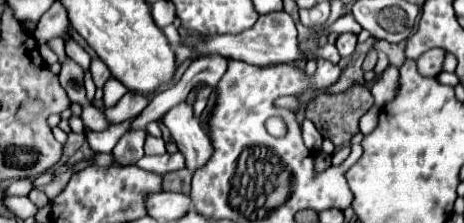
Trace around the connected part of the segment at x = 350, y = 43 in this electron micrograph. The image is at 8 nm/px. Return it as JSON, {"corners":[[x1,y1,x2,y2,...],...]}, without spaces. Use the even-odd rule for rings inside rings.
{"corners":[[340,34,336,40,336,48,340,56,350,56,356,48,356,36,354,34]]}

